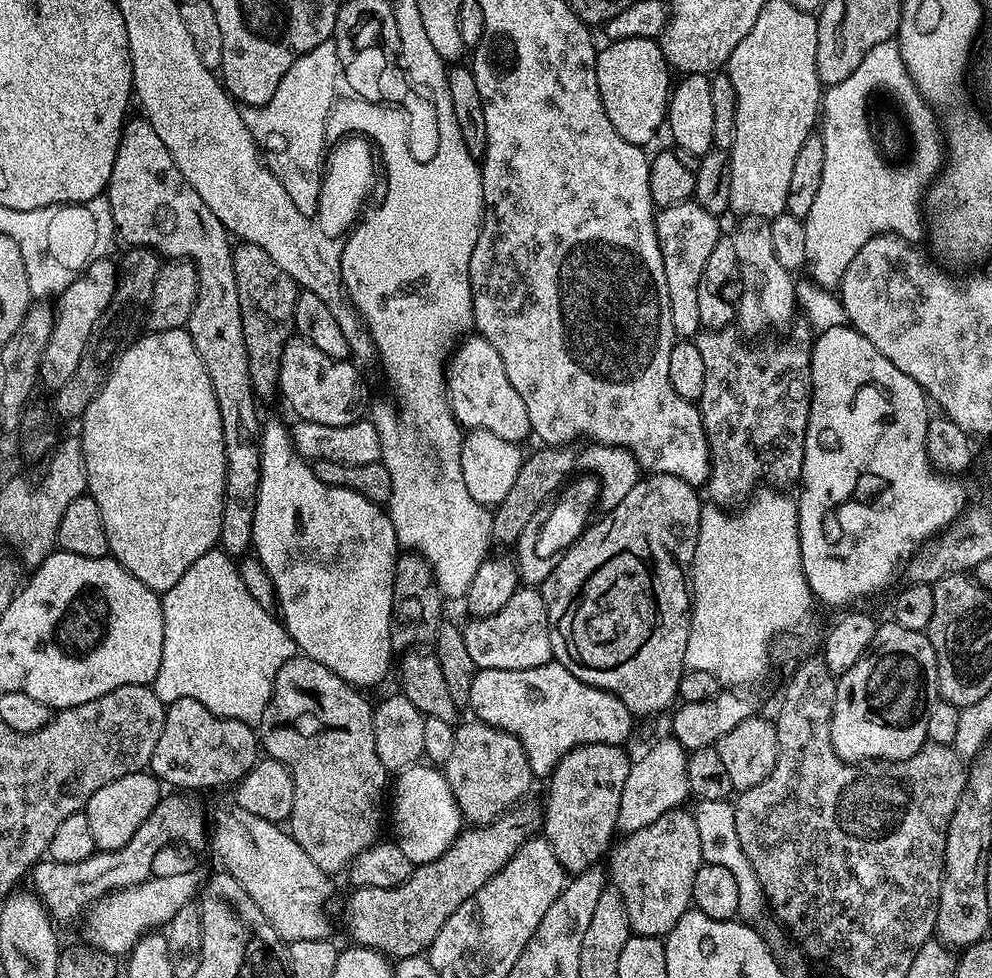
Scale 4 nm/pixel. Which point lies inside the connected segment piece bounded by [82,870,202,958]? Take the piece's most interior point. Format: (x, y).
(115, 924)

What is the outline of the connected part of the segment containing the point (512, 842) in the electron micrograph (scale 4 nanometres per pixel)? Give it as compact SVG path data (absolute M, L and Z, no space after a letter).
M528 803L517 804L515 808L510 808L501 814L497 820L489 820L479 826L468 826L472 828L465 827L454 843L434 862L415 865L404 884L393 888L353 887L348 901L344 904L344 924L355 939L353 941L361 947L383 952L385 956L394 960L425 953L433 944L438 931L442 926L446 926L446 918L450 918L450 914L454 914L454 910L458 910L462 902L466 902L475 892L482 890L482 886L486 886L486 882L494 878L494 874L498 874L498 870L502 870L502 866L510 862L510 858L514 858L516 851L541 831L541 805Z

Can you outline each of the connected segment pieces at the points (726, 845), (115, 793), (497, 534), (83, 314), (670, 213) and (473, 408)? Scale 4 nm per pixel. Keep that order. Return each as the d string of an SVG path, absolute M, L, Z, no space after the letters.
M696 800L694 815L698 826L698 839L702 842L702 861L705 864L723 866L734 874L738 885L738 916L741 921L753 926L766 914L766 901L762 882L758 882L758 874L754 874L754 866L750 866L750 858L742 850L742 842L738 838L738 826L734 823L735 803L727 800Z
M145 770L126 774L125 777L115 779L109 785L96 790L88 800L85 812L97 851L109 852L126 846L138 826L155 811L160 803L162 799L160 788L162 789L161 781Z
M549 445L538 448L538 451L528 455L521 461L518 476L510 491L502 502L493 509L492 540L493 543L511 547L518 537L530 527L530 522L537 514L540 506L549 500L563 487L569 476L575 471L578 456L572 448L563 445Z
M105 258L90 262L88 268L75 278L69 279L64 291L59 293L57 300L60 301L55 301L56 321L54 330L50 334L50 342L46 342L46 350L42 354L39 374L42 384L45 384L49 390L62 387L70 378L70 374L78 370L78 362L82 362L82 354L86 350L92 331L96 329L96 323L112 301L118 268L113 261L112 264L110 261L111 259Z
M695 199L683 200L655 213L656 237L662 250L662 266L666 270L666 290L670 294L670 322L677 337L692 338L701 331L698 318L698 281L710 259L714 245L722 235L718 216L706 210Z
M472 334L459 341L446 368L446 387L448 405L461 429L490 430L490 434L498 434L498 438L506 438L506 442L511 444L520 444L527 436L533 435L530 414L526 414L526 402L522 402L518 390L510 386L502 357L484 336Z

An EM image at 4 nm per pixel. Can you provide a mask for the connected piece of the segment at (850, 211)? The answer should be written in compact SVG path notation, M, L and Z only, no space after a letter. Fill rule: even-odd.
M895 39L887 40L878 46L874 46L874 50L870 50L870 54L866 54L866 58L862 58L862 63L858 66L858 70L854 70L854 74L850 74L850 78L842 78L842 82L831 85L823 93L822 135L825 142L825 162L823 163L822 182L819 183L814 206L811 207L808 216L803 219L804 229L806 230L806 258L808 259L806 272L815 284L821 284L823 288L835 289L839 285L841 278L846 274L850 262L854 262L854 254L858 254L858 250L862 250L862 246L866 246L866 242L870 242L870 238L881 236L887 232L892 232L896 236L905 238L917 238L916 236L921 235L923 237L925 235L926 212L922 207L922 201L925 199L926 193L932 187L936 177L940 175L942 165L946 159L946 148L942 143L942 128L936 125L935 114L937 115L933 105L924 99L924 95L918 90L918 86L914 86L914 78L910 78L910 74L906 70L906 62L902 62L900 46ZM875 96L885 96L888 99L882 101L876 108L877 122L884 128L892 128L900 120L901 126L904 127L904 132L875 132L872 129L872 99Z

